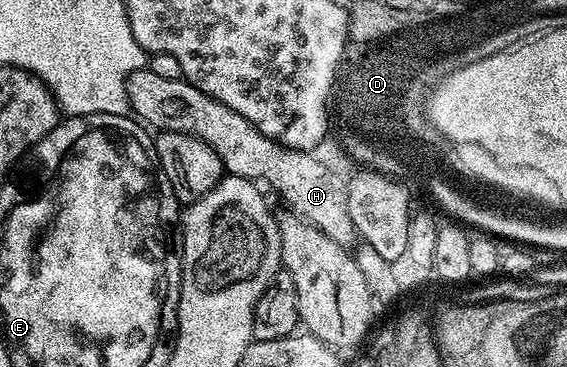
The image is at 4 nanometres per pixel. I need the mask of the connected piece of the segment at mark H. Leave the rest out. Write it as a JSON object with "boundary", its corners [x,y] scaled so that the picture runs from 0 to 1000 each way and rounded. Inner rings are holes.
{"boundary":[[[265,183],[243,188],[226,207],[224,264],[243,327],[268,354],[354,379],[386,425],[406,480],[437,488],[466,482],[529,602],[540,602],[594,668],[619,673],[628,665],[623,597],[616,597],[612,493],[598,485],[573,441],[561,439],[556,422],[531,406],[508,406],[487,376],[453,357],[439,324],[418,313],[418,302],[404,302],[397,281],[362,259],[328,215],[284,215],[284,204],[270,204]]]}

